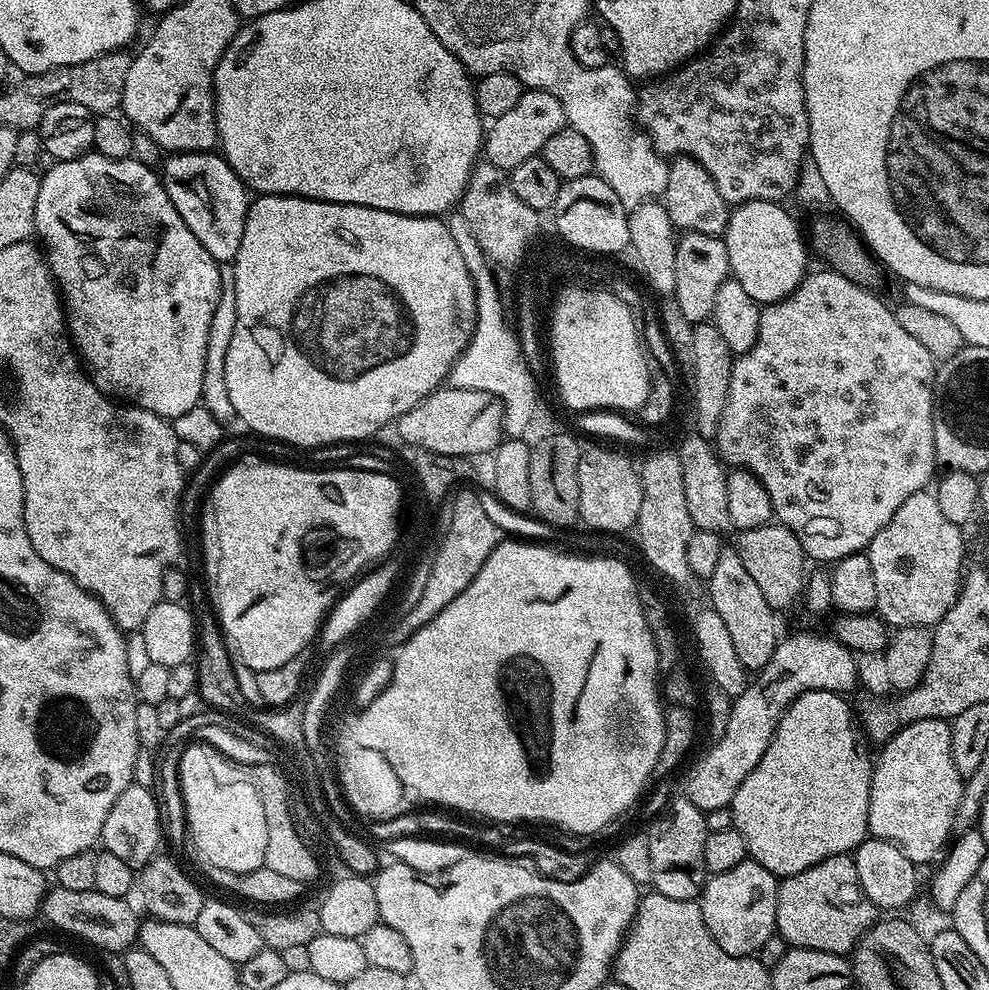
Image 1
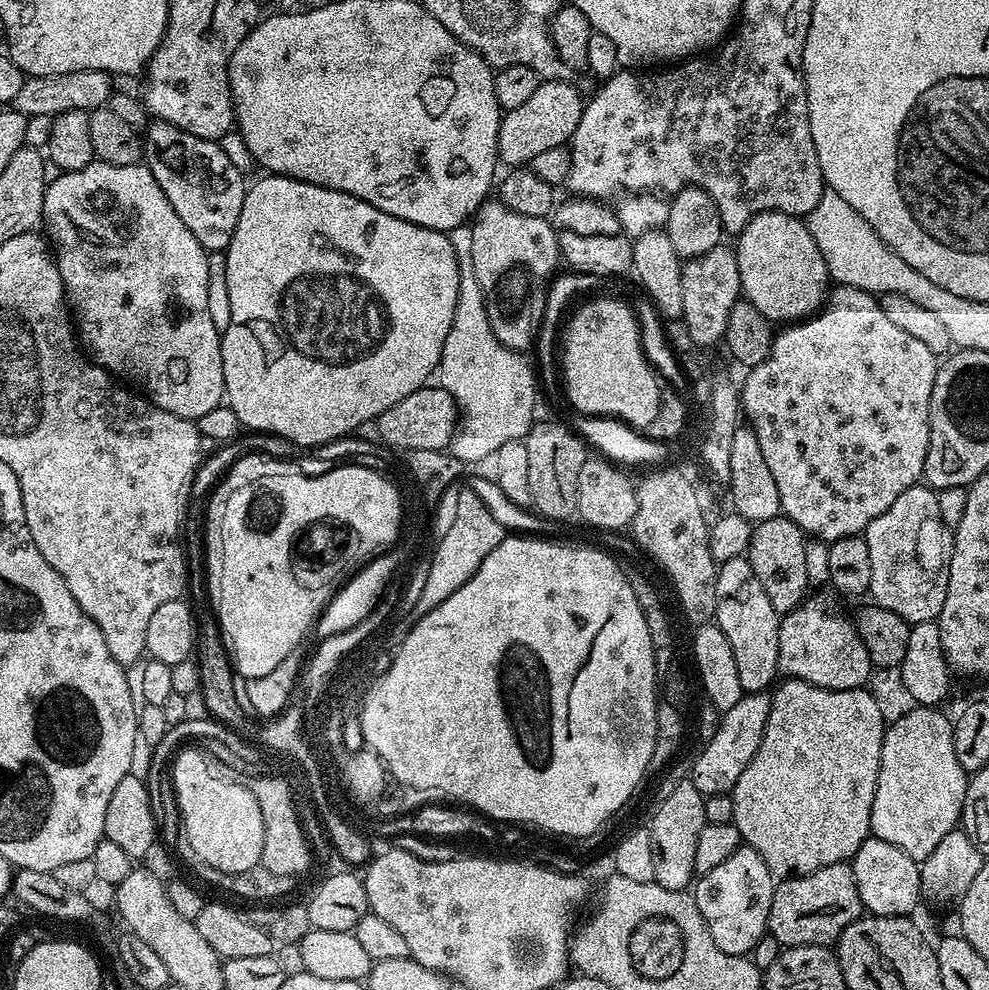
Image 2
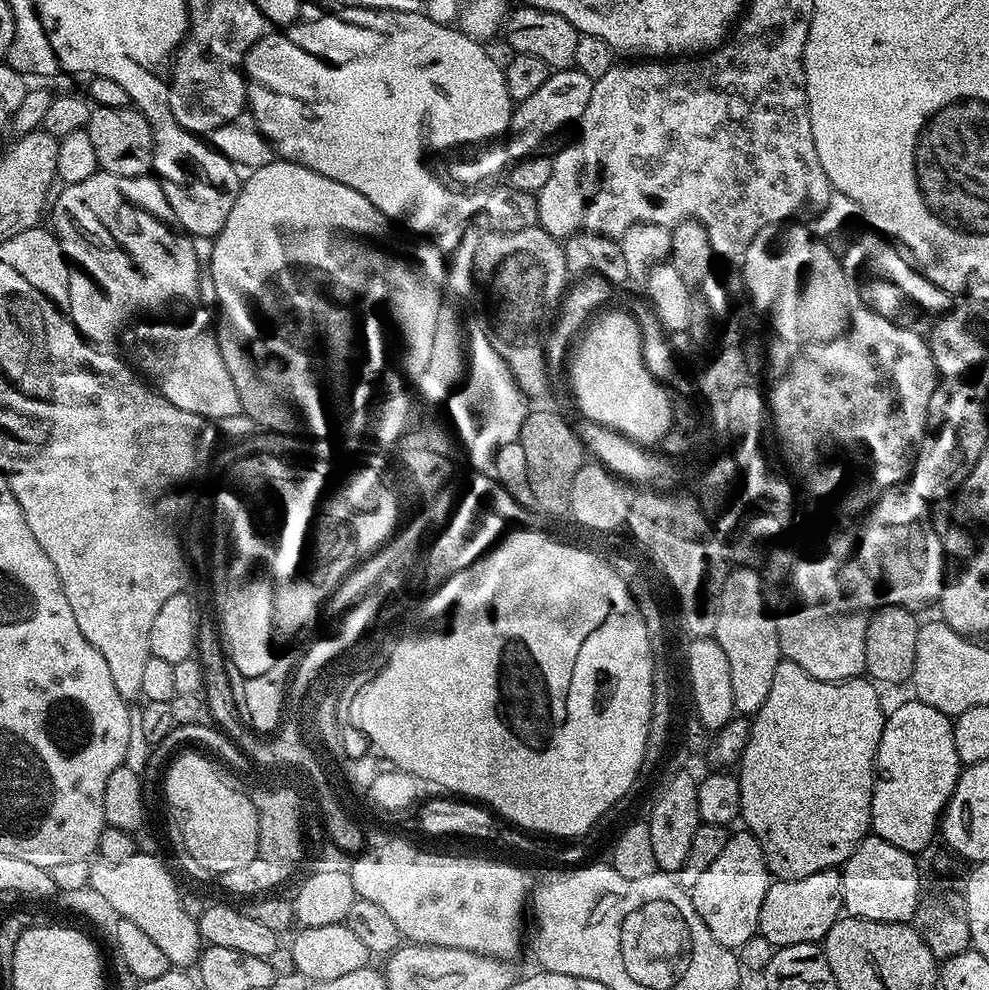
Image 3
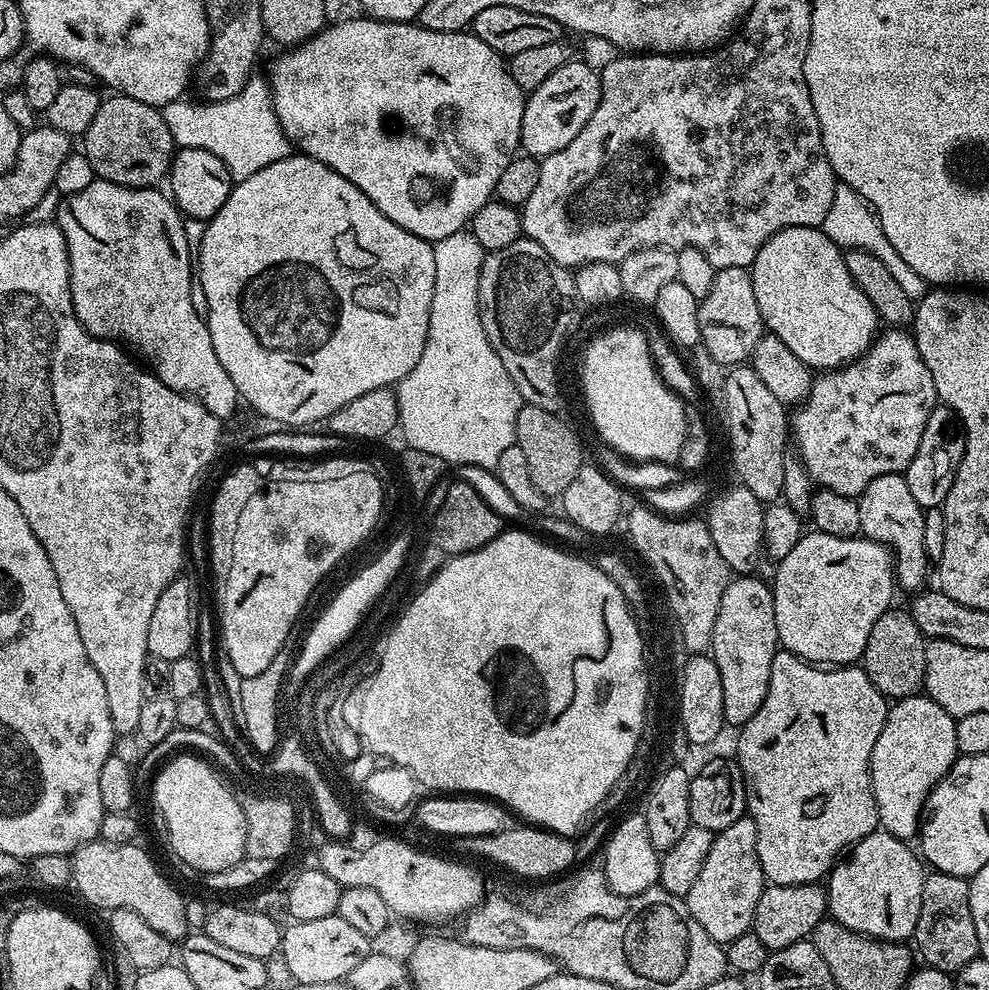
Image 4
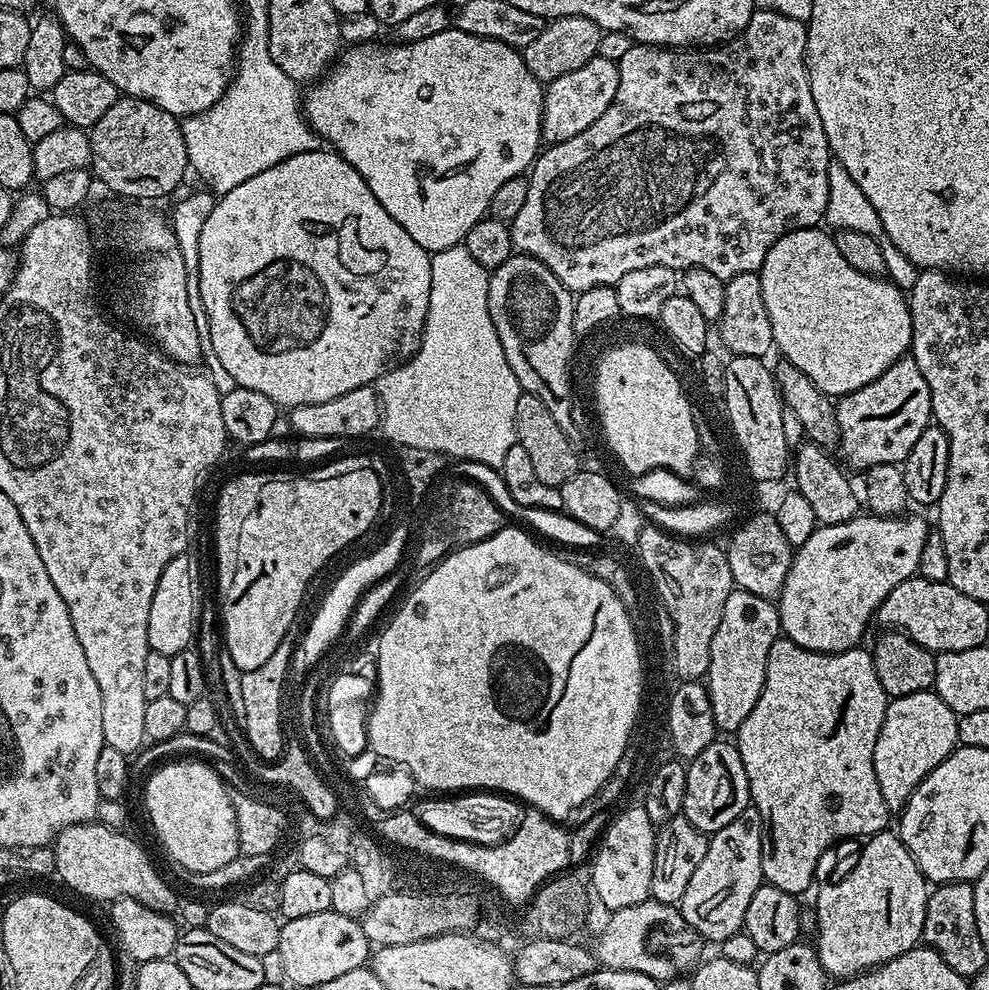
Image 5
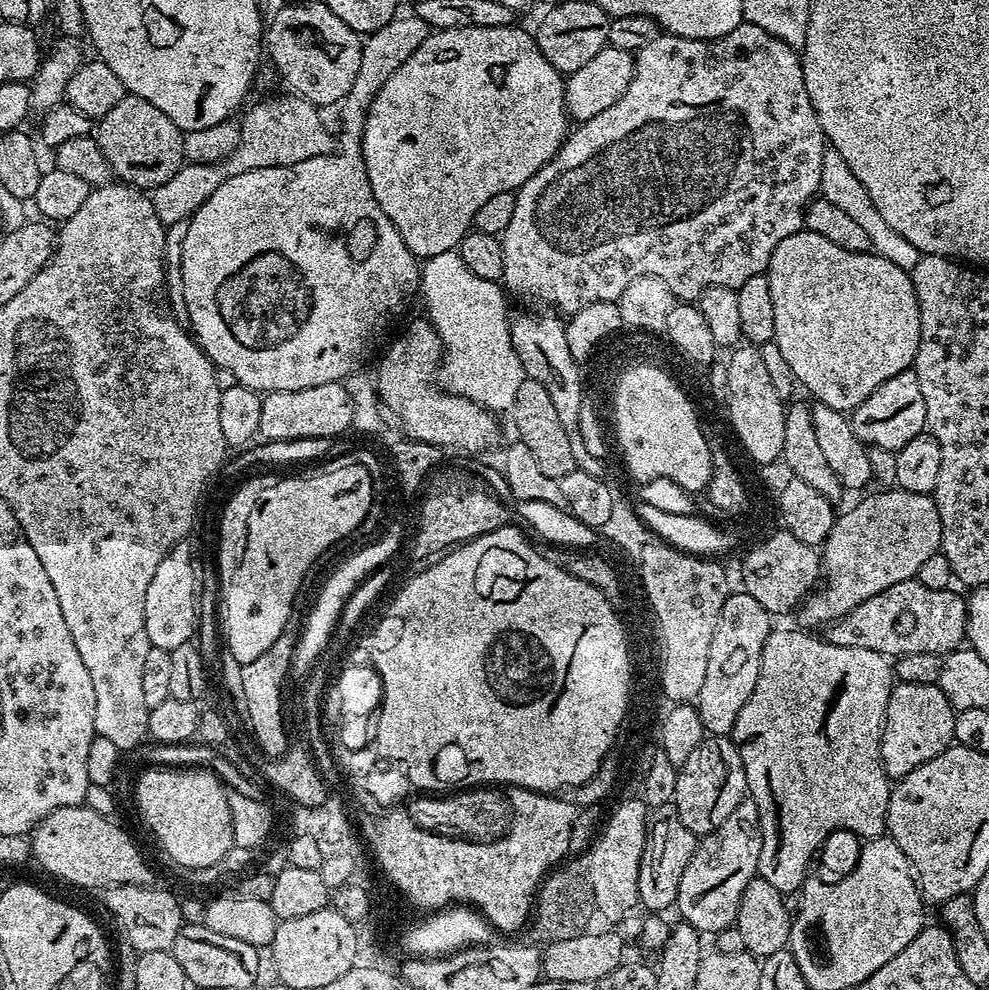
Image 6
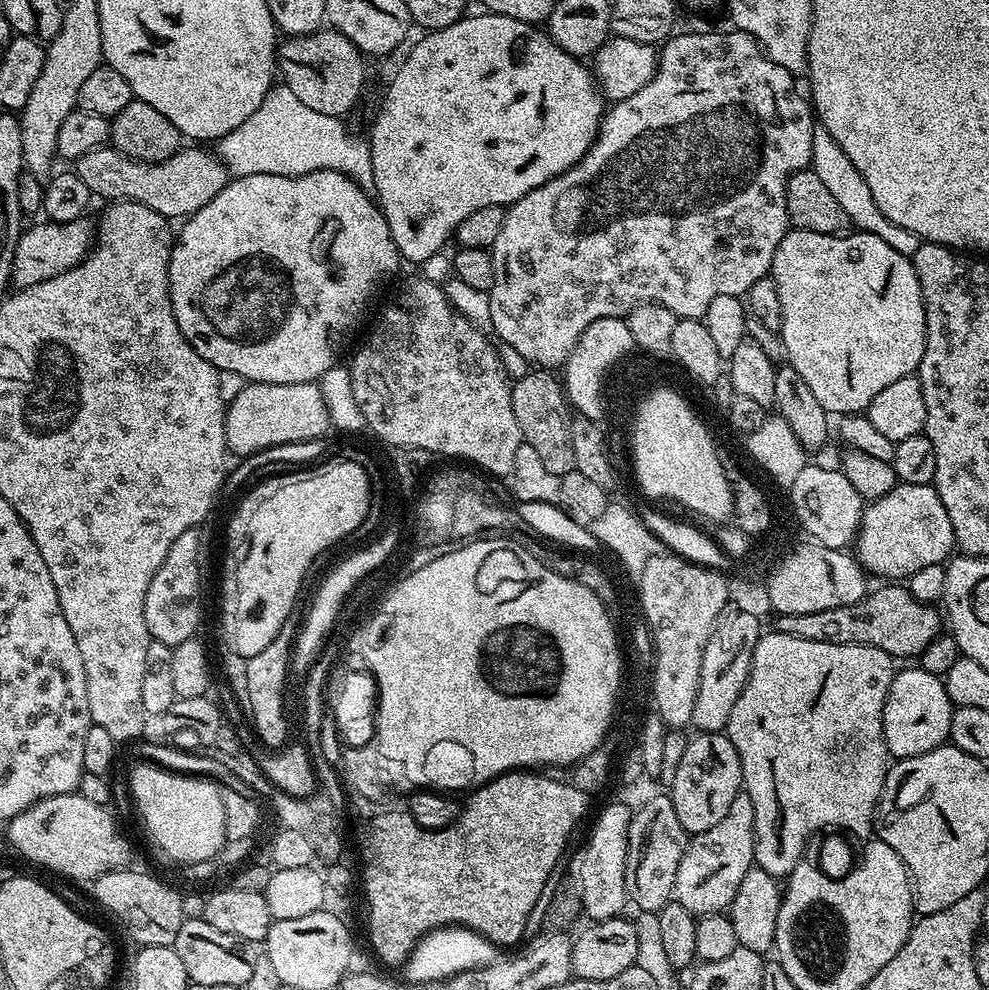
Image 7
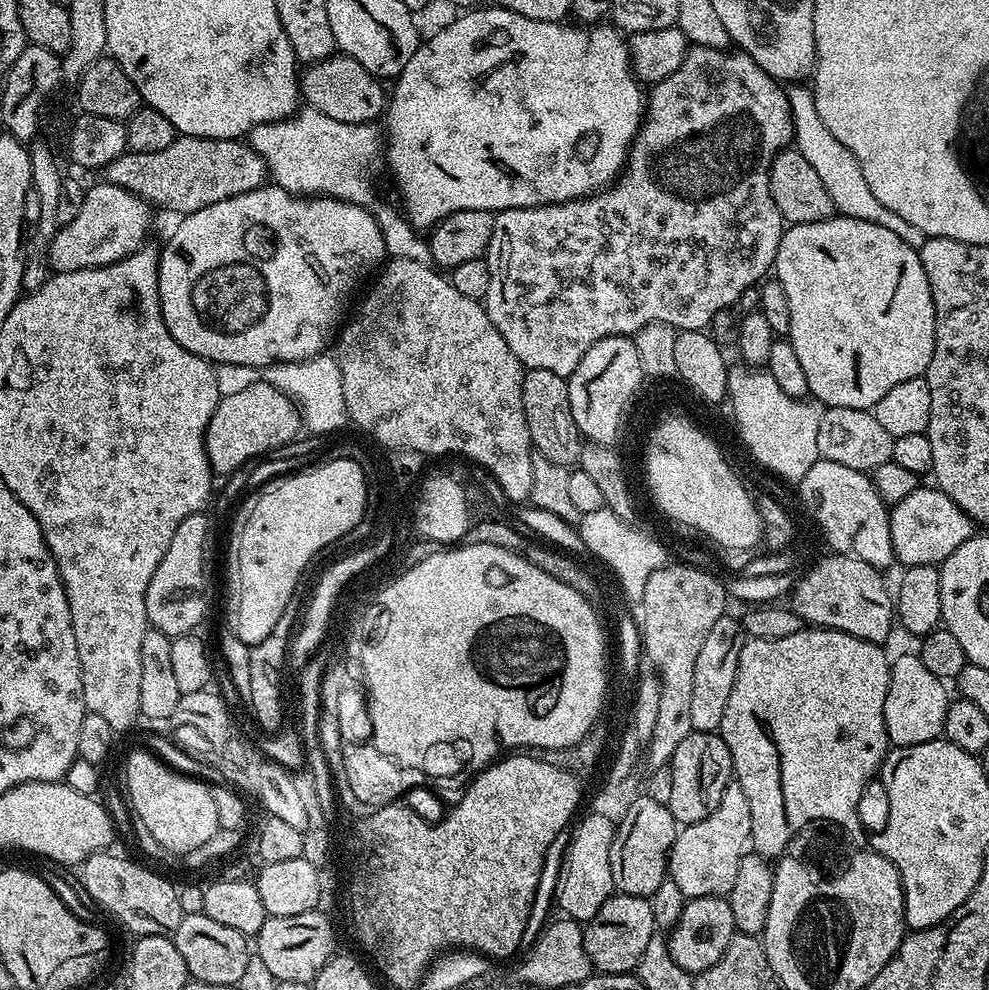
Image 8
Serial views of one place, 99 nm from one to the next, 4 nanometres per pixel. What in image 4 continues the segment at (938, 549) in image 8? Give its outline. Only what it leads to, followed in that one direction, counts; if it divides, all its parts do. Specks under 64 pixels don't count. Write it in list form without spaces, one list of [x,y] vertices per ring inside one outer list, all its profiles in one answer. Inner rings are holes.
[[[815,530],[805,531],[798,546],[775,565],[776,577],[770,580],[774,598],[774,626],[778,630],[779,647],[792,652],[799,660],[817,666],[852,666],[863,657],[866,638],[874,630],[874,622],[893,607],[892,595],[898,592],[894,557],[885,544],[867,536],[835,536]]]

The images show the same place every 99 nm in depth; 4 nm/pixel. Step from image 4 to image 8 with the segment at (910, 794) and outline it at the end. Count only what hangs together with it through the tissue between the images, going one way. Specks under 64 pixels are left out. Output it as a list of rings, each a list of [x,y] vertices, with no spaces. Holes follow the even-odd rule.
[[[919,655],[900,656],[891,661],[892,673],[890,686],[886,690],[884,703],[884,721],[888,731],[889,745],[905,748],[918,746],[922,742],[937,739],[944,731],[946,710],[950,703],[950,695],[945,681],[938,679],[926,666],[922,666]]]

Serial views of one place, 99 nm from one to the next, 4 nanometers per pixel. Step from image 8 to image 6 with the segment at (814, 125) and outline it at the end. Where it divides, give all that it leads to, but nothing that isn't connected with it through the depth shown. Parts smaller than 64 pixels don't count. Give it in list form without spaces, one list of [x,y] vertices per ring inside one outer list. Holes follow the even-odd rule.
[[[831,150],[825,151],[822,158],[822,182],[819,195],[826,202],[840,207],[865,234],[870,234],[871,251],[875,252],[877,256],[894,262],[894,266],[902,266],[902,270],[906,270],[909,274],[914,270],[914,266],[918,266],[918,258],[922,255],[918,246],[906,242],[906,238],[902,238],[902,234],[898,234],[898,230],[893,230],[886,223],[886,218],[882,218],[882,214],[878,214],[874,202],[870,202],[870,194],[866,194],[866,186],[862,186],[862,182],[858,182],[858,178],[854,178],[854,170],[850,170],[850,166],[846,166],[842,154]]]

